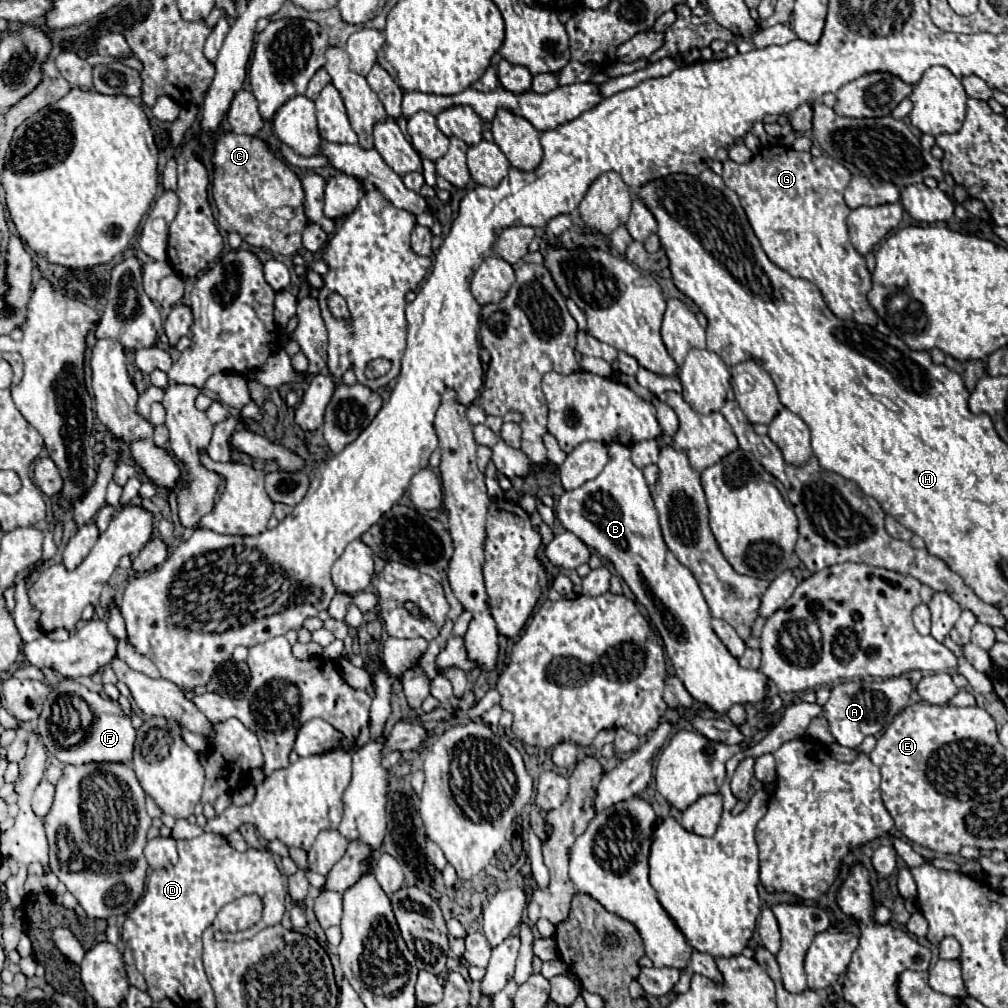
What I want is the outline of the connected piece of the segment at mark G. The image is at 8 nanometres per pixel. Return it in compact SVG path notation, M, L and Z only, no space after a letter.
M777 144L761 148L747 164L725 160L721 178L727 188L737 192L741 206L749 218L749 224L773 264L777 264L791 276L807 278L809 282L813 282L821 290L827 308L835 316L869 326L877 324L879 318L867 302L867 292L871 290L871 274L865 266L865 258L853 248L847 234L849 208L843 200L843 192L851 180L851 172L843 164L835 162L827 154L815 158L809 152L797 152L793 148Z

